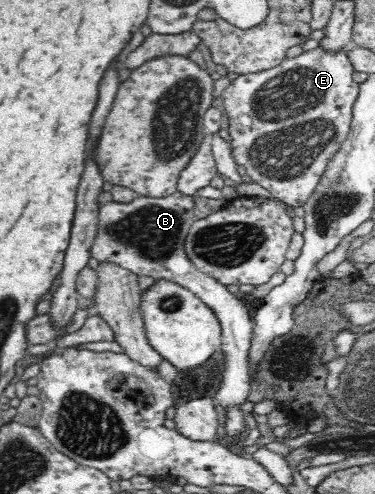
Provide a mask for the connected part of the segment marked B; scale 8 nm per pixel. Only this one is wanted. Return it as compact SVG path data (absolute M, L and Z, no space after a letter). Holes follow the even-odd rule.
M177 190L165 198L141 196L133 198L127 204L107 202L99 206L97 234L93 238L91 257L99 262L111 261L135 274L152 276L154 279L165 279L175 282L196 294L219 319L222 336L223 370L219 380L219 390L214 397L226 410L225 430L227 440L235 443L229 449L244 452L243 441L238 436L245 430L245 413L239 408L248 398L250 391L250 366L248 361L251 348L251 334L254 321L251 320L245 302L235 298L230 290L216 278L201 272L186 255L184 242L193 220L193 198ZM240 448L240 450L238 450Z

